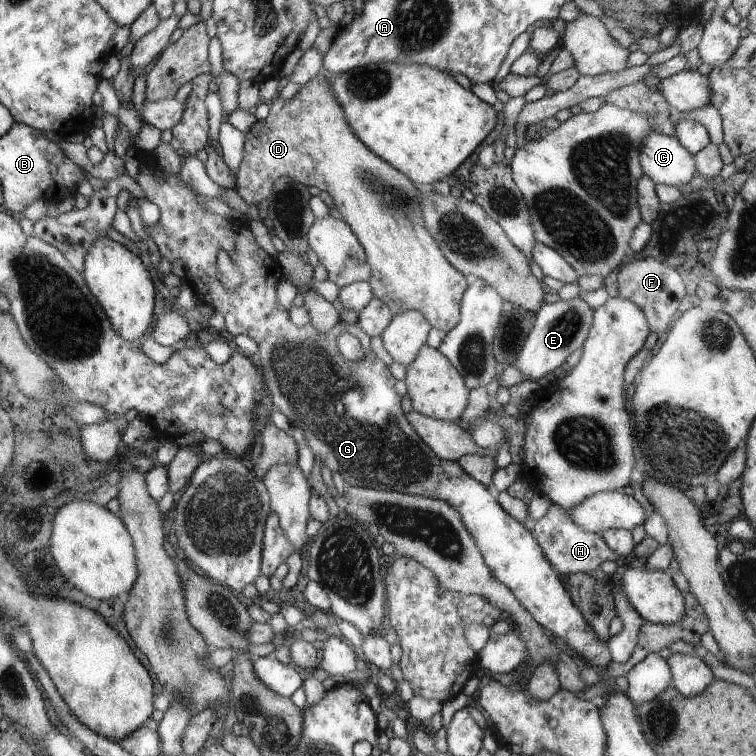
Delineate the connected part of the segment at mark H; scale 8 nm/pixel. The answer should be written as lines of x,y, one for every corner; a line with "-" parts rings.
556,504
550,506
546,516
531,522
531,526
544,557
552,568
556,568
556,572
564,576
573,573
599,574
603,562
616,561
620,556
606,545
598,532
583,530
573,522
568,511

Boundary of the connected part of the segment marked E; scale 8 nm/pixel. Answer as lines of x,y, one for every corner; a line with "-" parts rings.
580,297
573,300
558,300
554,304
543,304
536,314
536,324
520,354
517,355
514,363
524,374
529,376
529,381
536,381
546,374
556,370
566,362
566,358
578,350
584,343
588,330
592,326
592,308
581,300

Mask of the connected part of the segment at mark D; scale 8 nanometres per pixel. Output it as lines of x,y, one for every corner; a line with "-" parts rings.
326,74
312,78
290,102
282,102
278,96
270,104
269,116
265,120
257,121
245,135
244,158
235,178
236,191
248,205
259,205
263,200
267,200
274,182
283,177
293,178
308,188
316,187
320,191
328,192
334,201
335,209
354,230
363,247
371,269
371,279
368,282
373,296
386,304
394,316
407,311
417,311
431,322
432,327
444,333
452,331
459,321
463,295
474,279
460,273
443,256
438,242
427,228
427,222
422,220
422,205
418,194
423,187
416,188
410,177
399,172
364,144
364,140
347,121
344,108

